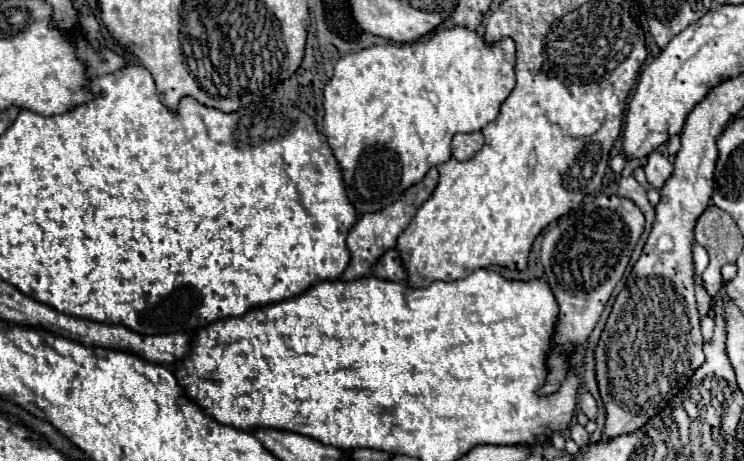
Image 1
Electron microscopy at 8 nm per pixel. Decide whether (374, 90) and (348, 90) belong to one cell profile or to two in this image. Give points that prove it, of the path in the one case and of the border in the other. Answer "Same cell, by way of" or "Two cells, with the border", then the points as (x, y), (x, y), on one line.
Same cell, by way of (361, 92)

